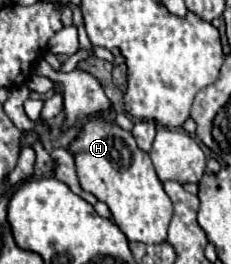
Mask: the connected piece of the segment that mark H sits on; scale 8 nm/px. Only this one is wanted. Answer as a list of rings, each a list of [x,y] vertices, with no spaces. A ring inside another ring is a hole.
[[[94,115],[80,127],[78,137],[68,149],[74,155],[82,189],[110,207],[112,219],[128,241],[162,243],[166,239],[168,223],[172,219],[172,201],[166,195],[148,153],[138,149],[130,131],[106,121],[104,115]]]

